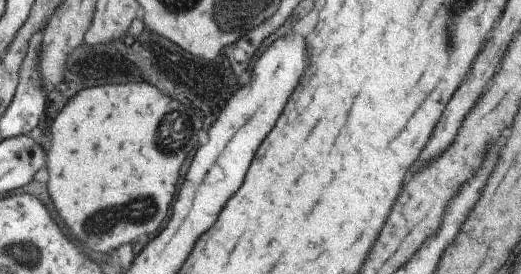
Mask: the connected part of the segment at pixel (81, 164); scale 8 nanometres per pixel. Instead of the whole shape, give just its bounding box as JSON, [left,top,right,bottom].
[45,82,199,252]

